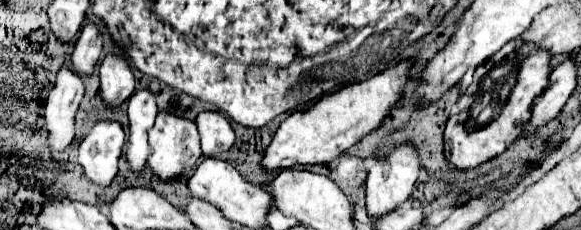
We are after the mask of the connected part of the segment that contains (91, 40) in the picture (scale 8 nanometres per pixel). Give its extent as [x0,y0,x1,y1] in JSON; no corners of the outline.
[71,25,103,77]

